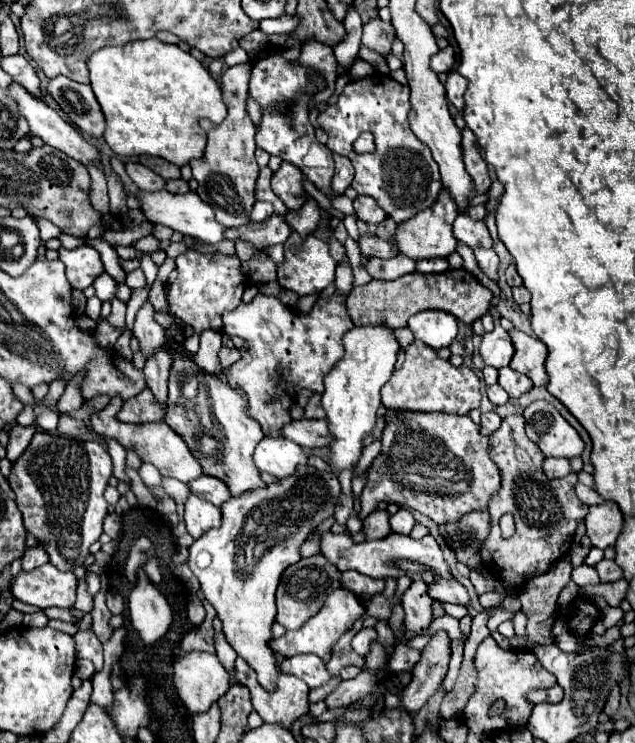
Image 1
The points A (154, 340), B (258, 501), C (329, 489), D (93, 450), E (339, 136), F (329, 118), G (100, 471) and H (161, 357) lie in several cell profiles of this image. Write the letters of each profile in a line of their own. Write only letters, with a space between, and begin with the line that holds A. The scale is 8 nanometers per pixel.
A
B C
D G
E F
H

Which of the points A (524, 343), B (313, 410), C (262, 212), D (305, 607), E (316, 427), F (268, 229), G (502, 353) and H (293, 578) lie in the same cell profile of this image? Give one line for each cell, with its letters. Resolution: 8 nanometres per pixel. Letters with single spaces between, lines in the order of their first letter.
A
B
C
D H
E
F
G

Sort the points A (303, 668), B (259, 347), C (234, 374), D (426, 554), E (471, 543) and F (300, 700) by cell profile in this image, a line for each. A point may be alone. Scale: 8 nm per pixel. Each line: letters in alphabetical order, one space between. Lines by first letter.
A
B C
D
E
F

